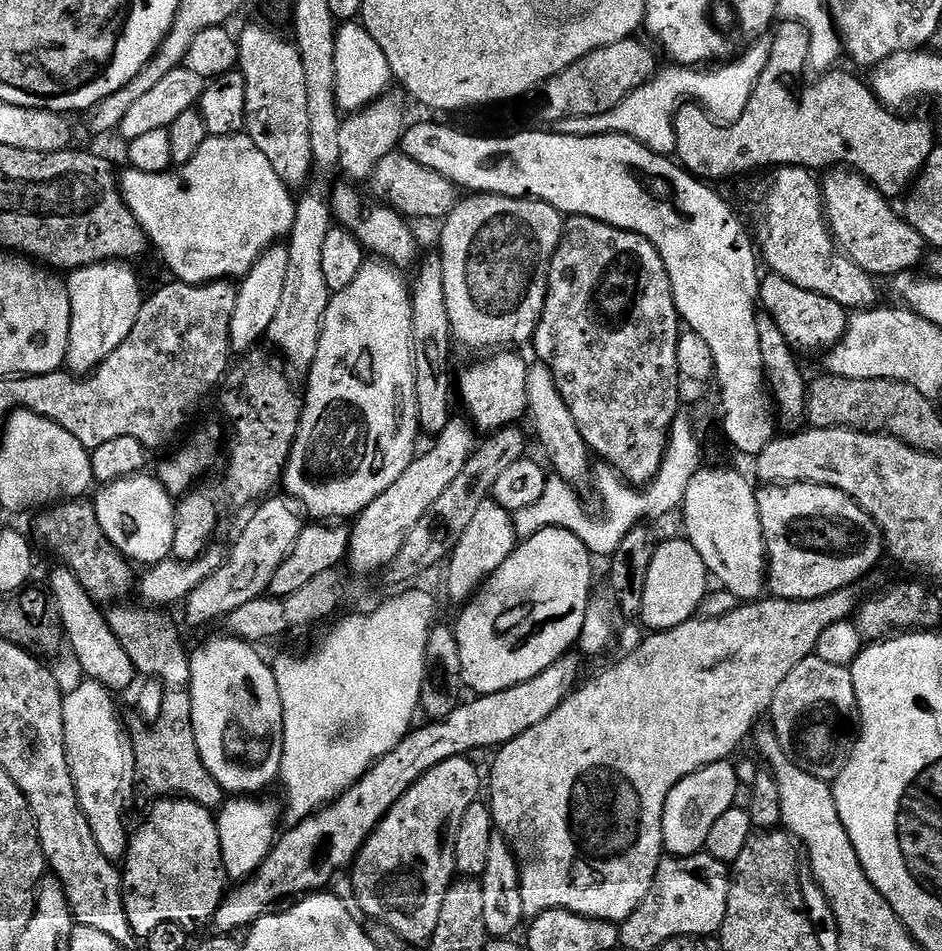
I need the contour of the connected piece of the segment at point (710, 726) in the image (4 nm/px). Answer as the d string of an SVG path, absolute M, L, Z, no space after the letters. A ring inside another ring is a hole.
M855 587L834 590L834 594L826 594L813 600L777 600L761 598L741 603L730 614L711 618L693 618L682 626L674 626L665 632L652 632L645 635L638 650L621 655L620 661L613 668L608 668L597 680L589 684L581 683L569 696L546 718L538 722L526 734L518 734L510 742L503 744L495 753L496 761L491 761L492 768L492 800L490 807L499 835L507 840L512 853L516 855L516 864L520 867L520 885L522 886L522 906L525 917L531 918L546 910L570 910L574 914L582 914L599 920L622 922L642 906L642 898L650 894L656 871L666 853L664 850L664 831L662 818L666 810L666 798L682 778L694 774L711 764L732 758L736 747L744 739L753 735L754 729L761 723L760 715L767 713L772 707L774 694L778 694L778 686L806 657L815 653L818 638L822 638L822 630L830 630L836 622L852 620L856 615L858 599Z

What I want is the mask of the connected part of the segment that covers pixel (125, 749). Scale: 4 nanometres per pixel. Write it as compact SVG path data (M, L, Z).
M94 680L83 683L64 698L64 749L82 814L90 822L99 849L114 862L127 855L130 839L124 828L124 811L138 792L134 746L129 729L116 713L113 693Z

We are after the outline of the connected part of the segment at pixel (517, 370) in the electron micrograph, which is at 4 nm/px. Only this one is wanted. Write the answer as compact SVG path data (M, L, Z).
M500 350L489 360L484 360L481 364L476 364L473 368L468 368L458 376L458 396L464 399L464 408L467 419L481 433L495 434L502 428L506 428L517 423L520 415L528 412L528 370L529 361L524 361L522 357L515 356L515 351Z

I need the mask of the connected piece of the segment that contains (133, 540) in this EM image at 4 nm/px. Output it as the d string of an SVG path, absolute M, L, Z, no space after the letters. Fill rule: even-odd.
M148 475L131 476L105 484L94 496L98 526L102 526L108 541L136 566L160 564L171 557L174 546L176 504L173 493L167 492L155 475Z

